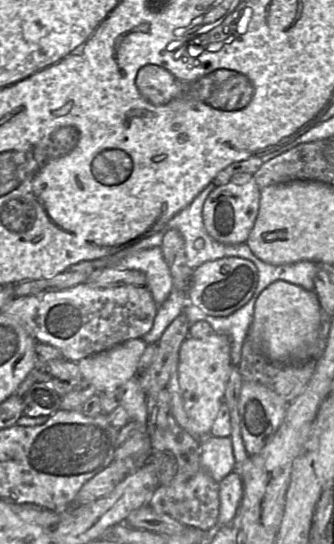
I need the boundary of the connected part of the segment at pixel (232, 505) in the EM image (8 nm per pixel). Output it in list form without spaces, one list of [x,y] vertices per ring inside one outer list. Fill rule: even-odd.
[[[238,471],[231,472],[219,482],[218,526],[230,525],[243,497],[242,479]]]

